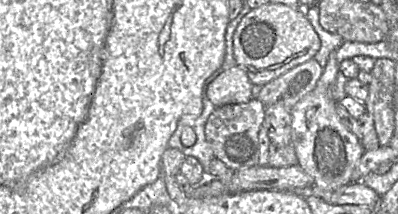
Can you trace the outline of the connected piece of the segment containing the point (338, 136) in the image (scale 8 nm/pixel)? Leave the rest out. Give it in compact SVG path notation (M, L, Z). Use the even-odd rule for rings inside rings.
M336 51L329 54L324 72L315 88L301 98L291 109L291 143L297 155L297 164L313 178L319 189L335 191L351 183L352 172L364 153L359 138L340 121L336 112L337 102L331 89L339 72Z

